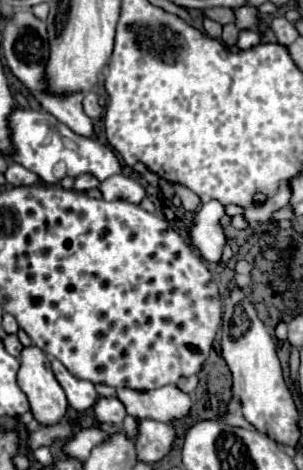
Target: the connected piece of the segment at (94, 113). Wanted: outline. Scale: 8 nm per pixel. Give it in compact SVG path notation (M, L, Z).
M89 91L89 93L85 93L85 99L83 99L83 111L91 117L91 119L97 119L99 115L101 115L101 107L99 107L99 103L97 103L97 95L93 93L93 91Z

